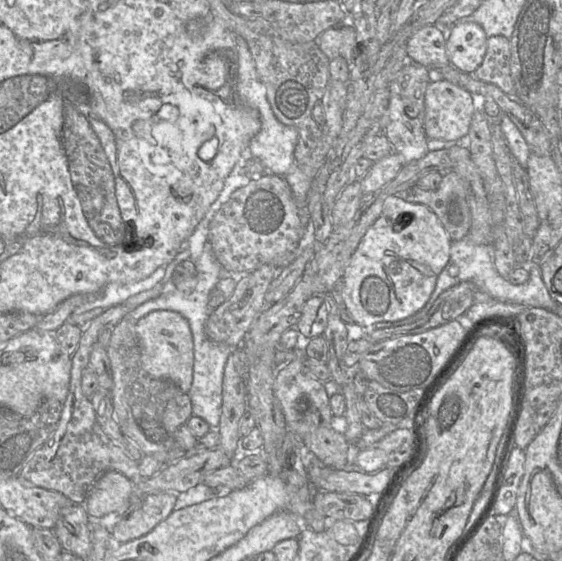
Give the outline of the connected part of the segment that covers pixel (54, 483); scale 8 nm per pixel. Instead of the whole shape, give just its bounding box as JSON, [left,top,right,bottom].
[18,304,144,503]

